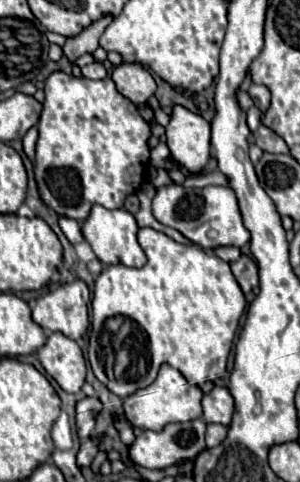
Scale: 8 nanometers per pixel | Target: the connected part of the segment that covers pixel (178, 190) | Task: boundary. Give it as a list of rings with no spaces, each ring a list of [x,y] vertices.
[[[164,185],[156,189],[152,199],[152,213],[162,225],[178,229],[184,237],[204,249],[218,245],[244,247],[250,241],[250,231],[242,223],[236,193],[230,187],[208,185],[202,189],[186,189],[182,185]]]

